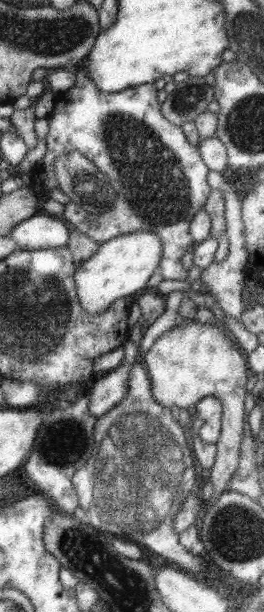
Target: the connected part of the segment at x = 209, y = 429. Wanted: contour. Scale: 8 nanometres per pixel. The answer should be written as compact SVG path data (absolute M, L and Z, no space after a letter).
M205 396L196 404L196 416L203 418L203 425L198 434L201 440L216 444L222 430L223 406L217 396Z

